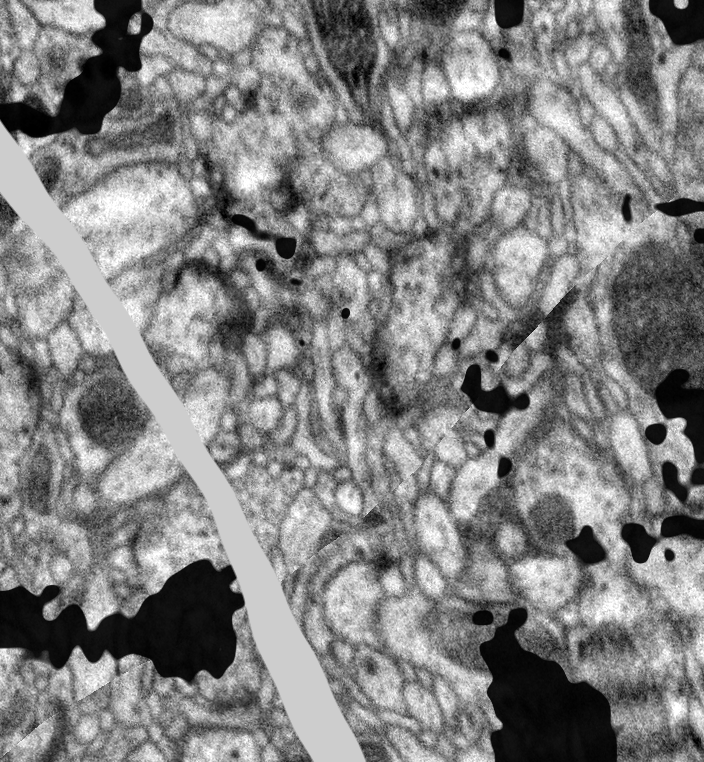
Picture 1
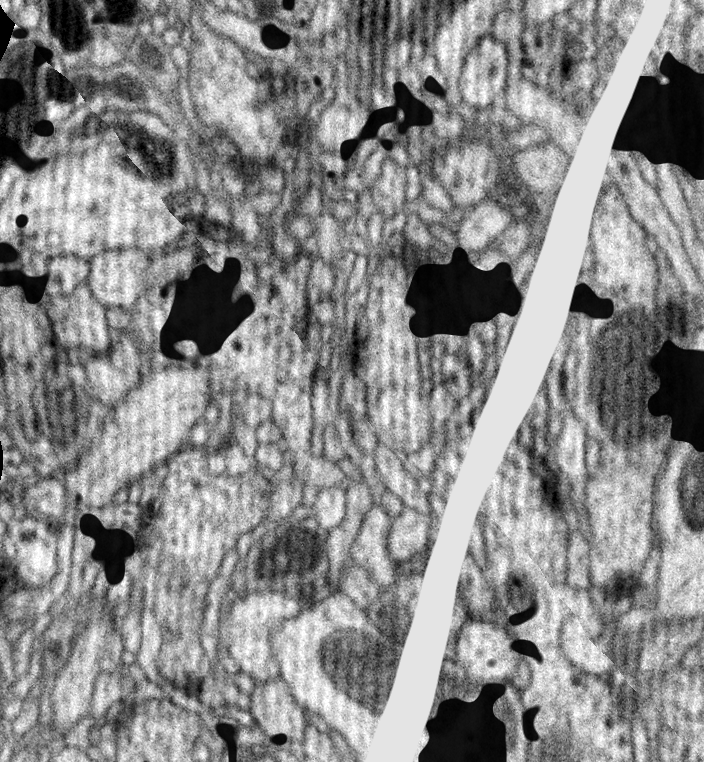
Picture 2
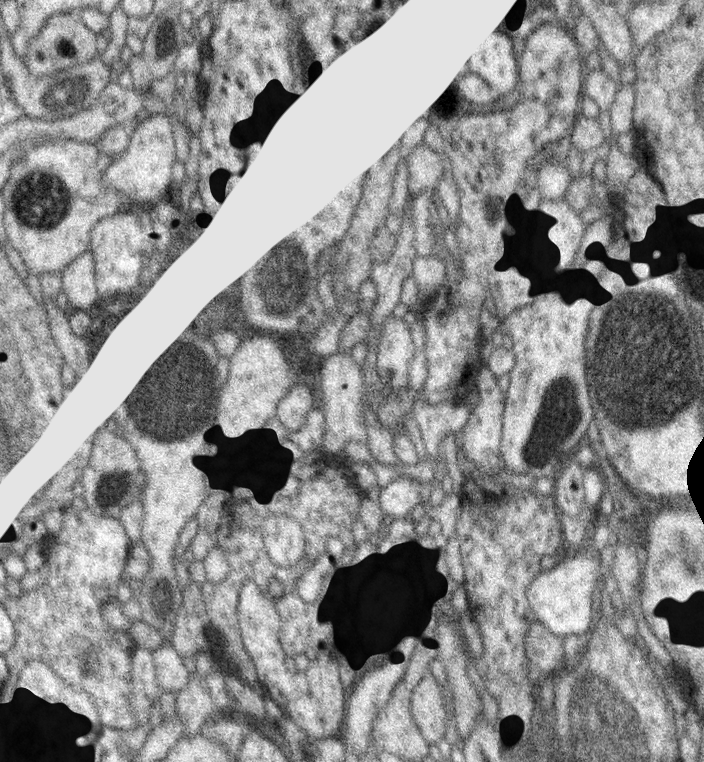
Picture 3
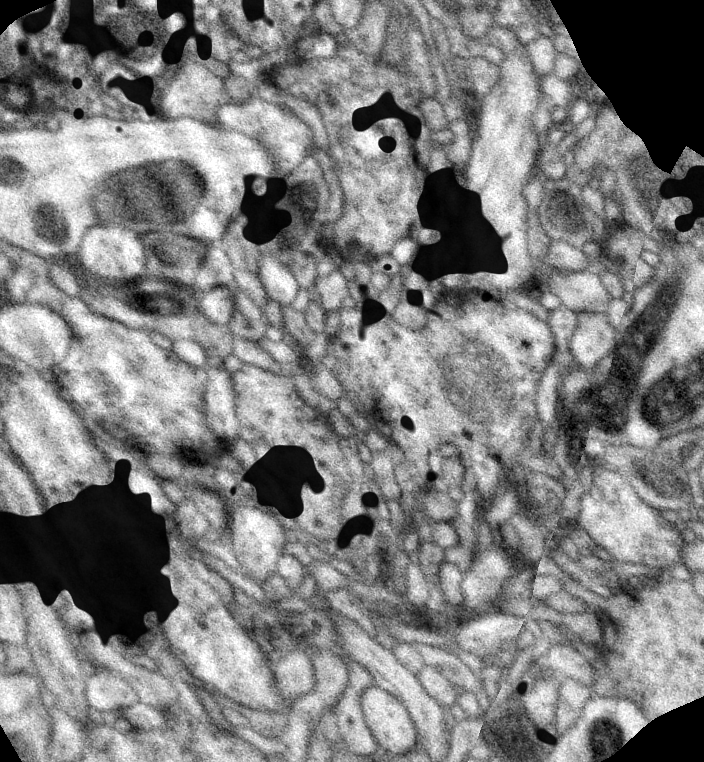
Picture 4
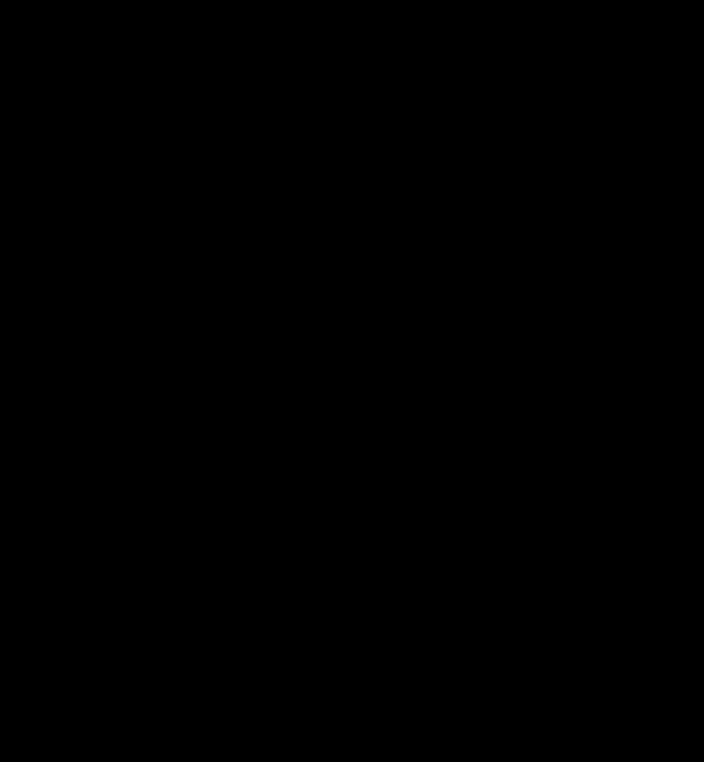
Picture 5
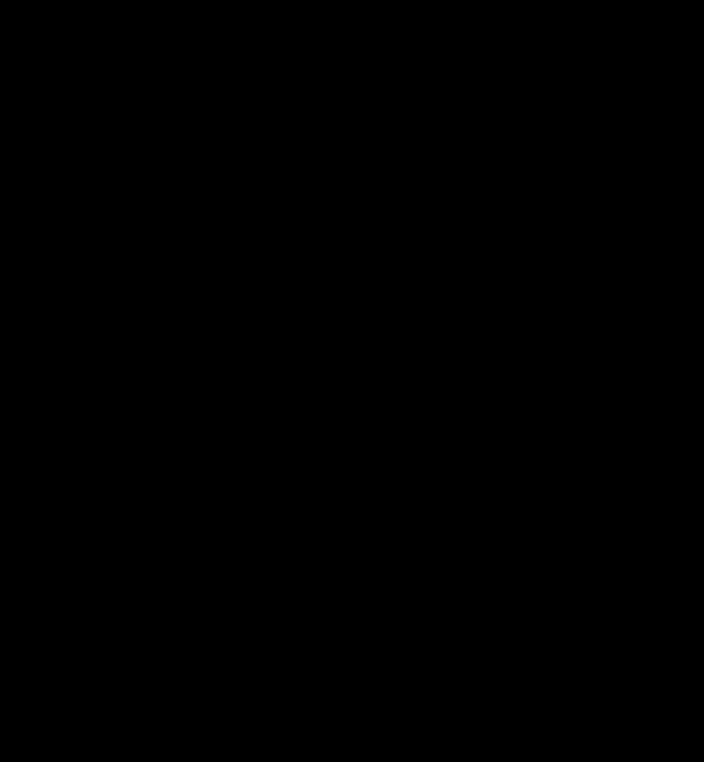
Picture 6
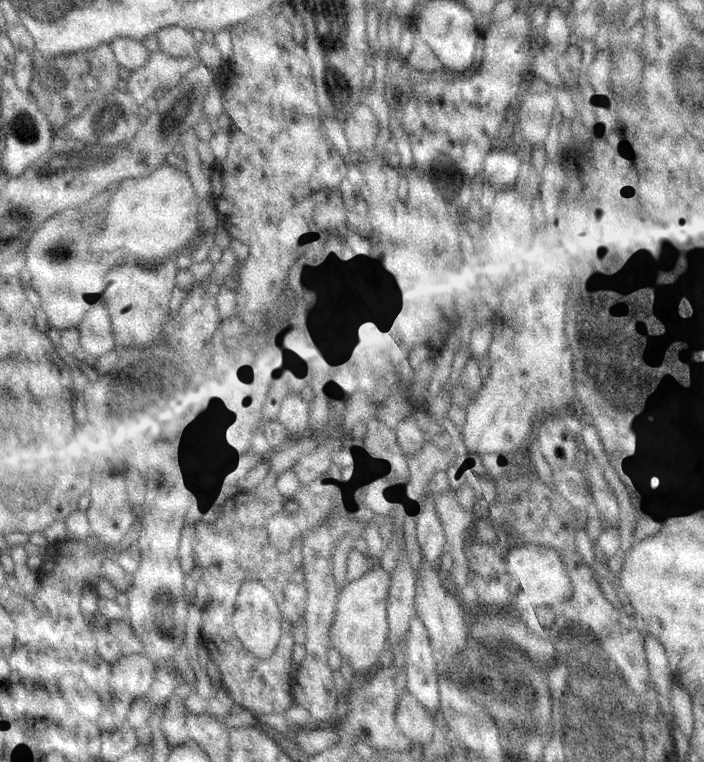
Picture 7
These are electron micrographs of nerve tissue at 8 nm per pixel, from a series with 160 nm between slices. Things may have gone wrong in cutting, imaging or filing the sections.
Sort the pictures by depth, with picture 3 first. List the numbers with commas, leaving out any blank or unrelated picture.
3, 7, 1, 2, 4

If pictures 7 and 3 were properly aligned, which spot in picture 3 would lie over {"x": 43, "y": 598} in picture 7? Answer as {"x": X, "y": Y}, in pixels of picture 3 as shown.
{"x": 39, "y": 599}

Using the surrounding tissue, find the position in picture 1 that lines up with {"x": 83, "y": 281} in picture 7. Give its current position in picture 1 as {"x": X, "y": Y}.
{"x": 56, "y": 282}

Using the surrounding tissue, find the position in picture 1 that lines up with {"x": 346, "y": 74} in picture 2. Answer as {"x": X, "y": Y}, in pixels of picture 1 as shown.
{"x": 332, "y": 100}

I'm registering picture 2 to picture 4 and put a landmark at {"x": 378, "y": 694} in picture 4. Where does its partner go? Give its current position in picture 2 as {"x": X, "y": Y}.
{"x": 472, "y": 109}

